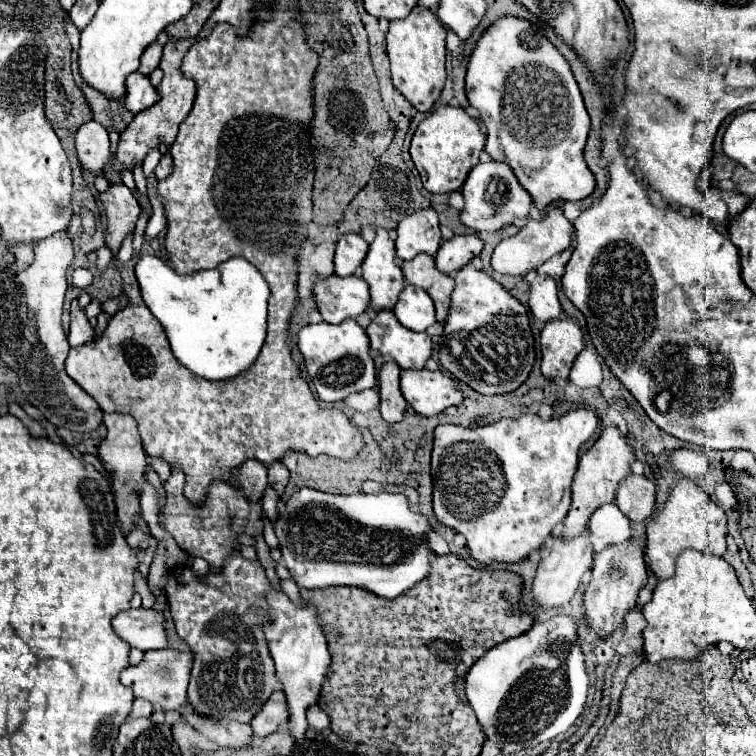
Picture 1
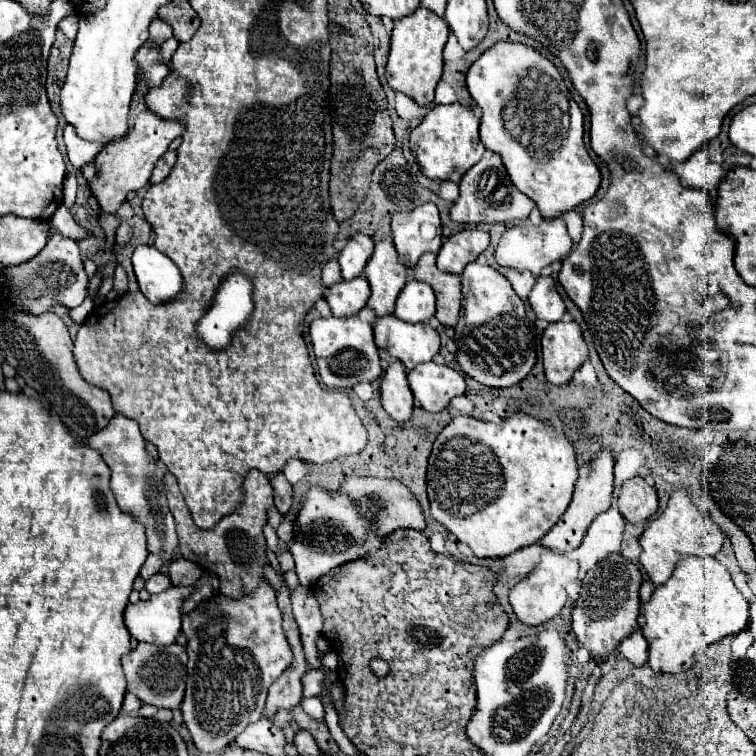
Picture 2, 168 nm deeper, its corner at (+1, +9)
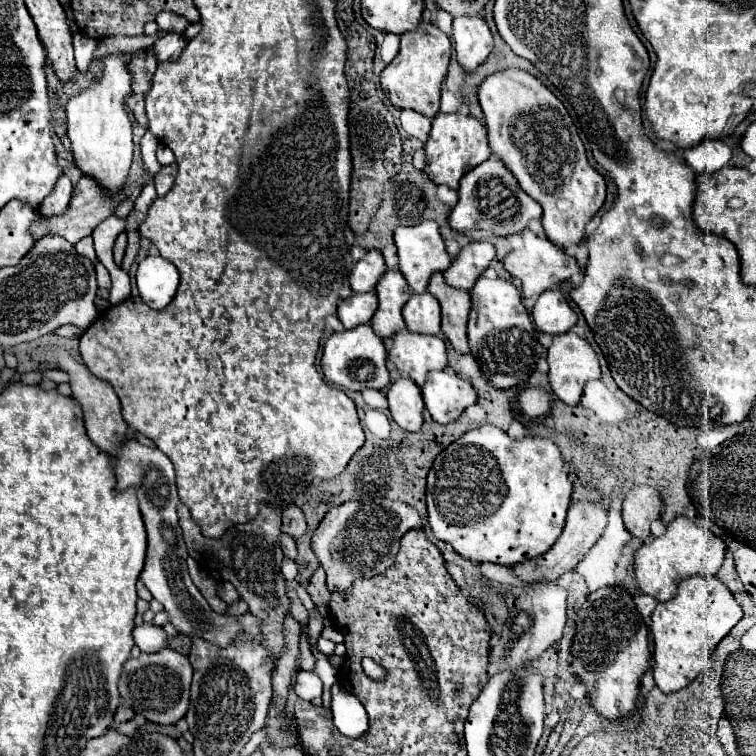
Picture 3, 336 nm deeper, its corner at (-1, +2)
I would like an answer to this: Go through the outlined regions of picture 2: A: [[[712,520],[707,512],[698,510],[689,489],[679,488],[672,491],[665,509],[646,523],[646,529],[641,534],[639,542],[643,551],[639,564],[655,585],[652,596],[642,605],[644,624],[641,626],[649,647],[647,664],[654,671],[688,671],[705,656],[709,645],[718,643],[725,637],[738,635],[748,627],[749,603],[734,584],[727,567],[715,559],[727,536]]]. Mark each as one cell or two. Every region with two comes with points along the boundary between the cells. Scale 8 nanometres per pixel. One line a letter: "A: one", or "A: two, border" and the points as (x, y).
A: two, border (714, 556), (682, 556), (675, 563), (670, 576), (655, 586)

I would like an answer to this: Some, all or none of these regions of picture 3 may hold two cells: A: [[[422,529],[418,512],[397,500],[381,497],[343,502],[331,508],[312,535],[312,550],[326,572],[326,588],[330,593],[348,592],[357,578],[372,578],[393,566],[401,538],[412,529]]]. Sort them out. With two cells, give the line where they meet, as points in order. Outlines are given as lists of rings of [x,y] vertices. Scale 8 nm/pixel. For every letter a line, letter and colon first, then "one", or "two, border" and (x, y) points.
A: one

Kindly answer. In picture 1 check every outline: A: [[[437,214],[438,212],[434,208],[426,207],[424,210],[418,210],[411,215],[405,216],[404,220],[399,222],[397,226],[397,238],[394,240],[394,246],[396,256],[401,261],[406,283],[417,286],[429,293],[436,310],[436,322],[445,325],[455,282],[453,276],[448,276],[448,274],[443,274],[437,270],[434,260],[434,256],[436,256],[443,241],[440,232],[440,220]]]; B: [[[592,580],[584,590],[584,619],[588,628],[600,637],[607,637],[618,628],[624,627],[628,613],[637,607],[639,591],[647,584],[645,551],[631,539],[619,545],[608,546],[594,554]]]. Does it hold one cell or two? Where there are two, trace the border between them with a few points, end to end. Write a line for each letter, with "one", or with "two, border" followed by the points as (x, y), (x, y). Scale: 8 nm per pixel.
A: two, border (433, 257), (421, 252), (413, 258), (401, 262)
B: one

